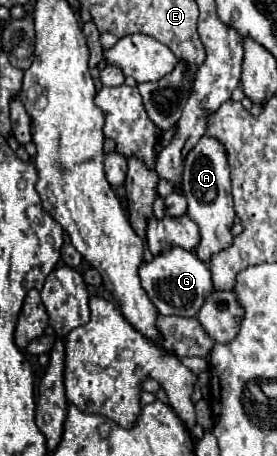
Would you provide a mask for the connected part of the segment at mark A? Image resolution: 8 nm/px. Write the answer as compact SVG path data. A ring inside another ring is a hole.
M202 136L200 142L188 152L186 156L186 170L182 178L182 190L188 200L188 216L200 228L200 244L198 244L198 258L208 262L210 256L218 250L224 250L232 244L230 226L234 220L232 196L230 196L230 166L228 156L216 138Z

